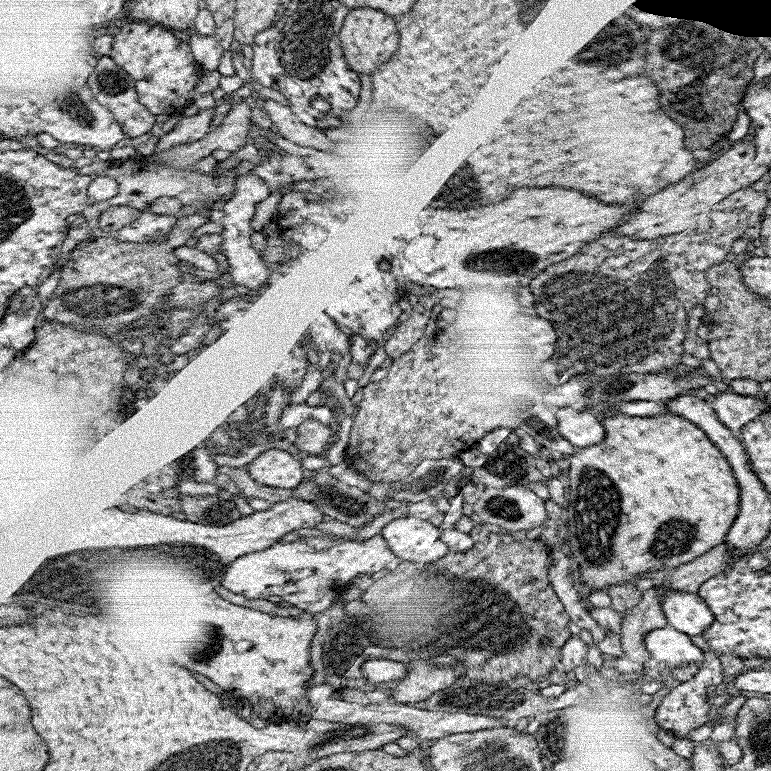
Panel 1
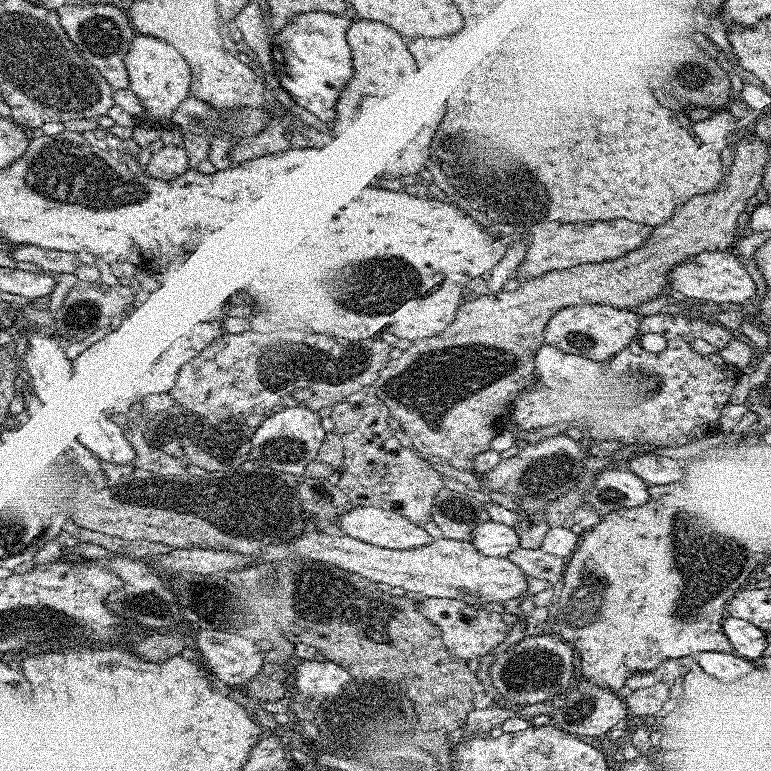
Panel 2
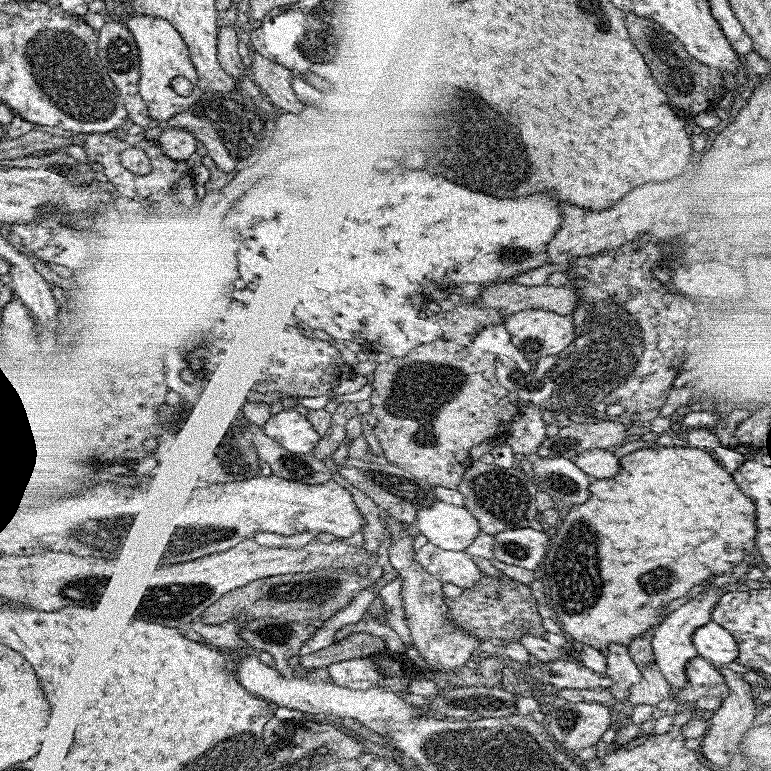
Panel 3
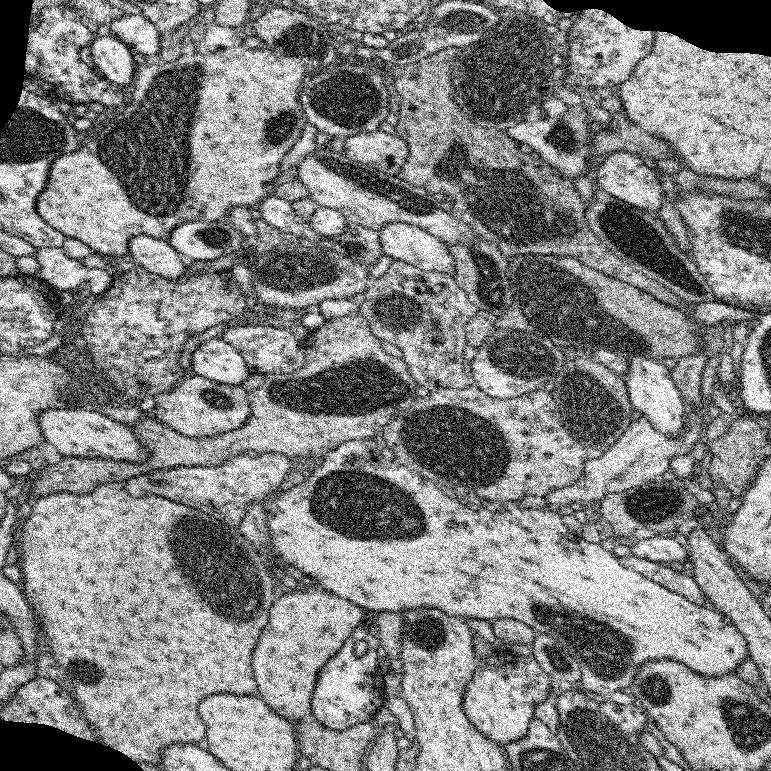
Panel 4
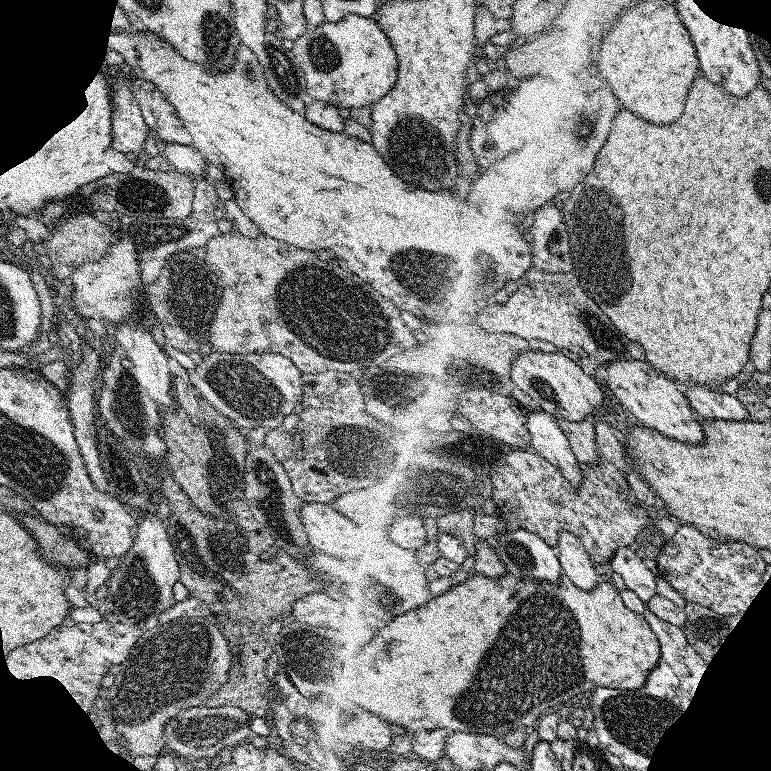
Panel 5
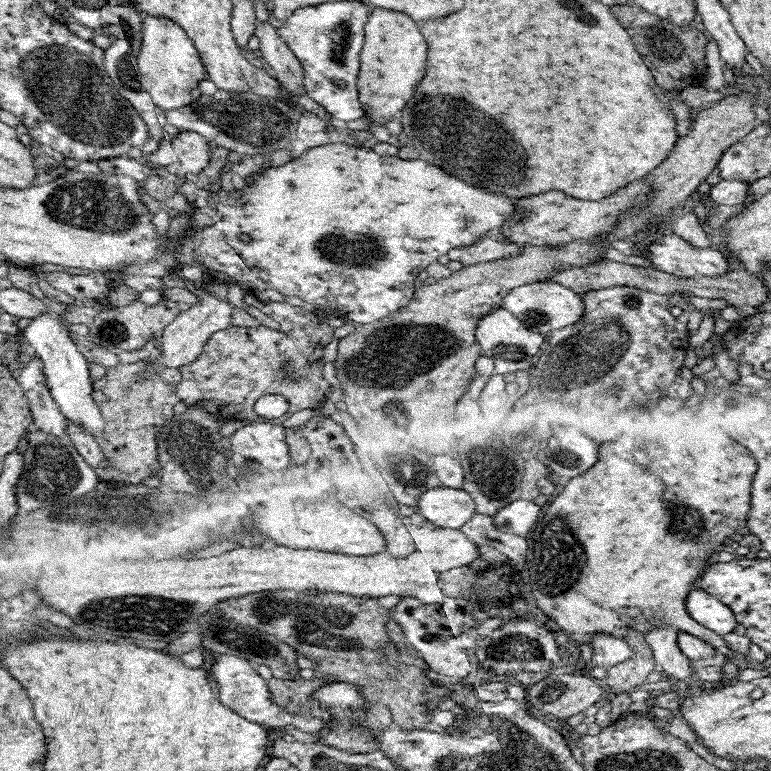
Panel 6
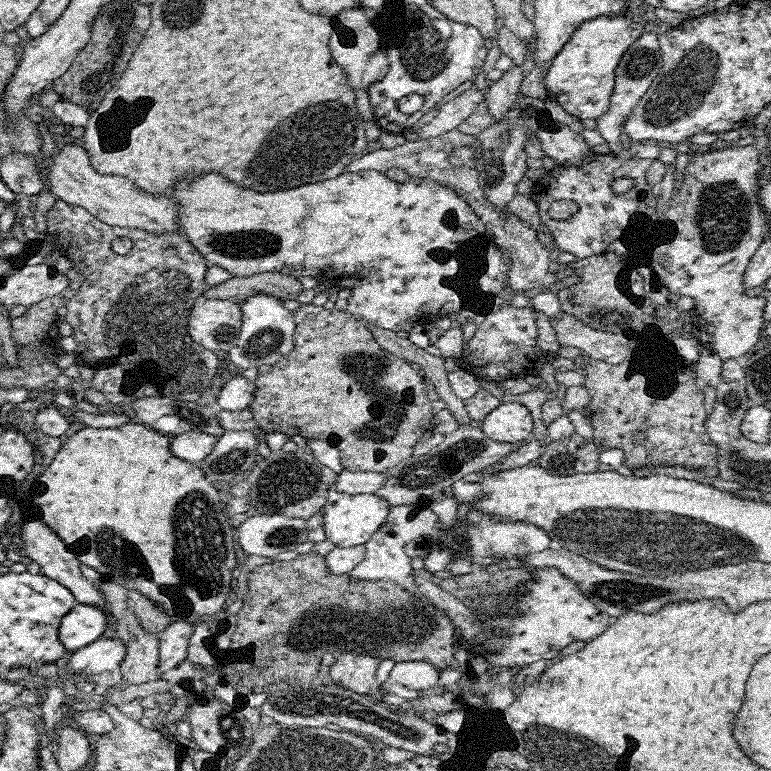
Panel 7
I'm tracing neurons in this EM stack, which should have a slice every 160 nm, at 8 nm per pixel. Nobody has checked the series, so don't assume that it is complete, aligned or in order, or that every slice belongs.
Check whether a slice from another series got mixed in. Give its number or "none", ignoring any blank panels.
none

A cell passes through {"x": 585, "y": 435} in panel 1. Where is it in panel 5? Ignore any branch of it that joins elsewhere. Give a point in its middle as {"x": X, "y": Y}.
{"x": 576, "y": 565}

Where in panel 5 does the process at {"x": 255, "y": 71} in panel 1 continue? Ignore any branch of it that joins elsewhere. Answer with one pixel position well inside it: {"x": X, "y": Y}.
{"x": 506, "y": 119}

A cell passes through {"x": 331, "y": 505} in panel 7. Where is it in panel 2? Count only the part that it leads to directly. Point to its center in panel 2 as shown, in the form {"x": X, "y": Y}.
{"x": 494, "y": 540}

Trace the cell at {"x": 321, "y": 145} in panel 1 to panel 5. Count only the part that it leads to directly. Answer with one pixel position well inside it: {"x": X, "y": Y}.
{"x": 534, "y": 9}

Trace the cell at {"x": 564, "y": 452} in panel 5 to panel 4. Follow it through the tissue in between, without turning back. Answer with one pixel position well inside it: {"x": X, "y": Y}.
{"x": 219, "y": 361}

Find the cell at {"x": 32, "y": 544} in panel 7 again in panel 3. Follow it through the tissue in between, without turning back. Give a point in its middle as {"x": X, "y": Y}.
{"x": 672, "y": 645}

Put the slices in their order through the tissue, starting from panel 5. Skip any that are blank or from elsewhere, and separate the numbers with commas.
5, 4, 2, 6, 3, 7, 1

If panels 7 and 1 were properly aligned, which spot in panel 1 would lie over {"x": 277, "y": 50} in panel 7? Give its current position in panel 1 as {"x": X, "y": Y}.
{"x": 446, "y": 66}

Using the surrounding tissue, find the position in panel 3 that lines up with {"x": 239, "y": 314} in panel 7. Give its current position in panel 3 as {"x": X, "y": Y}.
{"x": 514, "y": 326}

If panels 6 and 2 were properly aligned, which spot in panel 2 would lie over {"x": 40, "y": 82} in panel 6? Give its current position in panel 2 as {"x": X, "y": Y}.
{"x": 4, "y": 49}

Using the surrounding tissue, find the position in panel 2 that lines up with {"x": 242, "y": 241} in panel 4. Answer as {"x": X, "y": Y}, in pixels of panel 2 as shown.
{"x": 593, "y": 503}

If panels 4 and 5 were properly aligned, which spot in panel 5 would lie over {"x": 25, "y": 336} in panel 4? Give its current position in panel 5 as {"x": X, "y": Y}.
{"x": 705, "y": 538}

